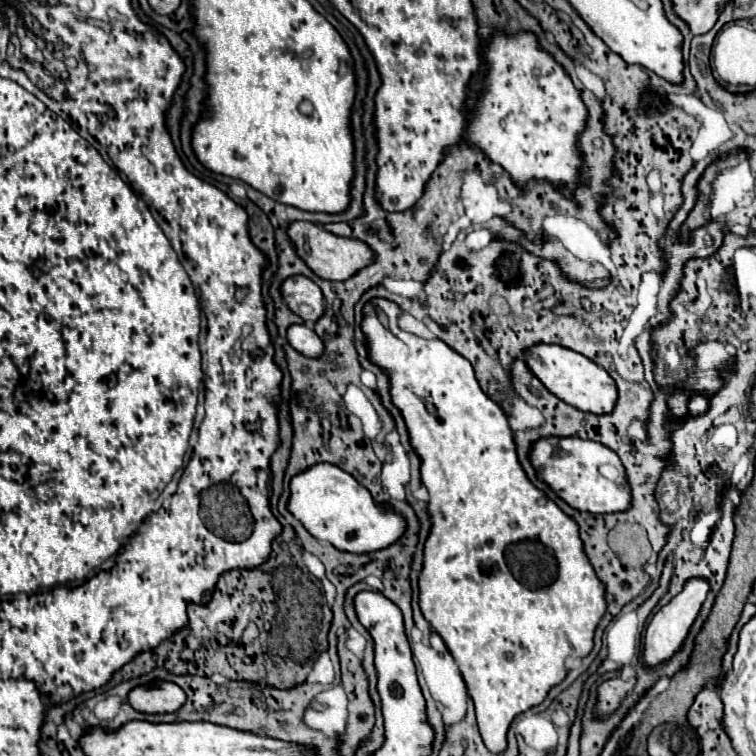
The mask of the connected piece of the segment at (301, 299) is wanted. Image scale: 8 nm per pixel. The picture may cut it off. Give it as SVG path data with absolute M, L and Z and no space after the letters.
M297 275L289 277L283 287L283 297L285 303L293 313L297 313L305 323L315 323L323 317L325 313L325 297L321 289L307 277Z

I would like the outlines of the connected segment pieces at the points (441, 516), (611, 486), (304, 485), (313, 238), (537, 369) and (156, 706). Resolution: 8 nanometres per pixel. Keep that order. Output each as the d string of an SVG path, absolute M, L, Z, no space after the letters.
M373 299L369 305L365 305L365 317L363 317L361 327L363 327L363 333L365 333L367 343L369 343L369 359L373 363L377 363L391 377L391 397L393 397L393 403L401 409L403 419L405 419L407 429L409 429L409 435L411 435L411 445L417 451L417 455L421 457L421 481L429 491L429 513L431 513L433 527L431 527L431 535L425 543L425 557L423 557L425 565L423 565L421 577L419 577L419 589L421 589L419 605L421 605L425 619L431 623L435 633L441 635L441 639L449 647L457 667L465 675L469 695L475 703L479 731L481 731L481 737L483 737L487 749L491 753L503 753L507 749L507 731L509 731L509 725L513 723L513 719L519 713L539 705L545 699L545 693L549 693L551 687L559 685L567 677L565 659L567 657L583 659L585 655L591 653L595 627L607 611L605 585L599 581L589 557L585 555L583 541L579 537L577 521L571 519L569 515L565 515L555 505L555 501L547 499L547 503L545 503L545 493L541 489L537 489L529 481L529 477L525 475L525 471L517 459L517 447L513 441L513 429L509 425L509 417L503 411L503 407L499 403L495 403L481 389L471 363L465 357L461 357L457 351L453 351L449 345L445 345L441 339L421 339L417 335L411 335L411 333L399 329L397 327L399 313L401 313L401 309L395 303L387 301L387 299Z
M577 437L539 439L531 451L531 463L541 471L541 479L547 481L563 501L579 511L619 513L631 509L631 487L625 467L619 455L603 443Z
M329 463L313 465L313 469L307 469L305 473L299 473L291 479L289 511L319 541L327 541L339 551L357 555L391 547L403 537L407 529L407 521L401 513L391 507L377 505L367 487L363 487L347 471Z
M309 221L291 223L289 237L295 243L299 257L311 267L311 271L317 277L327 279L327 281L345 281L375 261L375 253L367 243L363 243L359 239L351 239L351 237L333 235L331 231L315 225L315 223L309 223Z
M535 345L533 349L529 349L529 355L525 355L525 363L553 395L573 405L575 409L585 413L595 413L595 415L613 413L619 397L613 377L603 367L583 357L581 353L575 353L559 345Z
M159 683L157 687L145 689L137 687L129 693L129 705L147 715L155 713L175 713L185 705L185 693L173 683Z

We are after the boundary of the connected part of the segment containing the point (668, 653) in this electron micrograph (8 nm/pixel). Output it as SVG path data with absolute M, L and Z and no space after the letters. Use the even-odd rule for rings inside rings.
M689 579L683 587L683 591L673 597L665 607L661 607L655 617L651 619L647 631L645 631L645 665L647 667L655 667L667 659L671 659L683 645L693 621L697 619L699 615L699 609L707 597L707 591L709 591L709 583L707 581L701 581L701 579Z

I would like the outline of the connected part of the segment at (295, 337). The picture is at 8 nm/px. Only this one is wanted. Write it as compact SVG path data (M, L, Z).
M291 325L287 331L287 339L291 347L303 353L305 357L321 357L325 351L325 345L319 335L307 325Z

